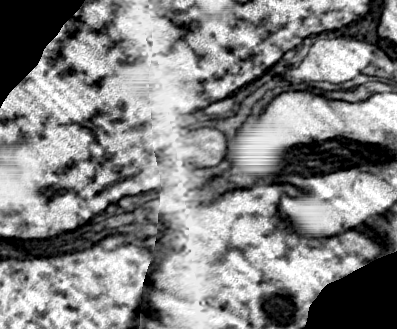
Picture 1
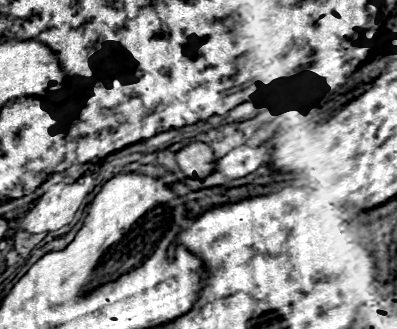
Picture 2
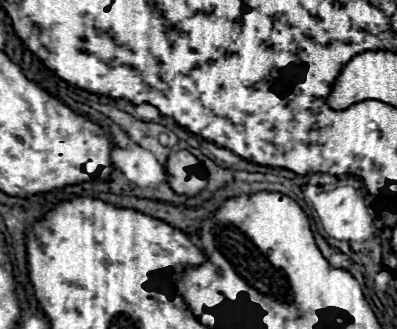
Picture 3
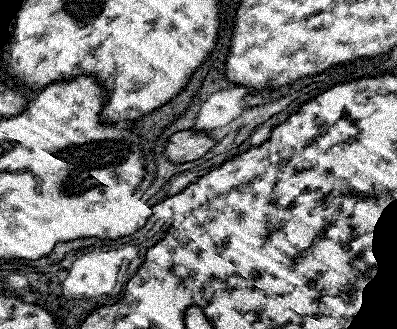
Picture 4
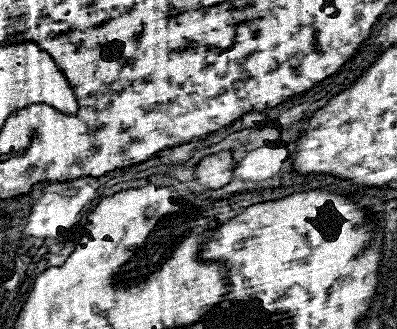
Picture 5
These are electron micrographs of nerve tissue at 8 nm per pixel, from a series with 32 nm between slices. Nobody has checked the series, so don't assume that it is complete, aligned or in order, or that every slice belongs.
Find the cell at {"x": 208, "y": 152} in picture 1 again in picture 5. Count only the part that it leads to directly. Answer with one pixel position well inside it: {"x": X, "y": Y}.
{"x": 213, "y": 171}

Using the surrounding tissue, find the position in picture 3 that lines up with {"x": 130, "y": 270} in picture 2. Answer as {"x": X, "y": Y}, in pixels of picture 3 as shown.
{"x": 259, "y": 292}

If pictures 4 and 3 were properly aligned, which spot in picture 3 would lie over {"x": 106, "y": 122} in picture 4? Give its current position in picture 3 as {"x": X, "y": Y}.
{"x": 198, "y": 253}

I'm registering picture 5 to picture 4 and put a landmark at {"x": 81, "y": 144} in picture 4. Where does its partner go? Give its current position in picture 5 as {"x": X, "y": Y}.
{"x": 162, "y": 264}

